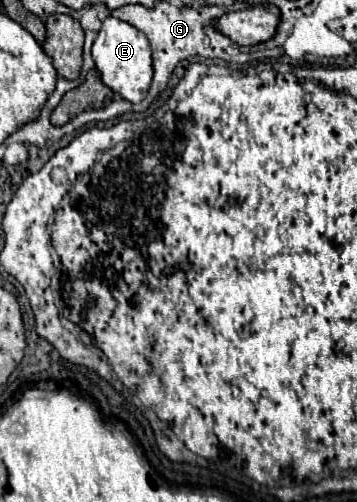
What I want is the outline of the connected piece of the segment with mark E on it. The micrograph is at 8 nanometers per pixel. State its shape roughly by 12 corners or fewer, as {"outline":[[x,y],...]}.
{"outline":[[108,16],[92,58],[108,88],[134,104],[152,84],[144,32]]}

